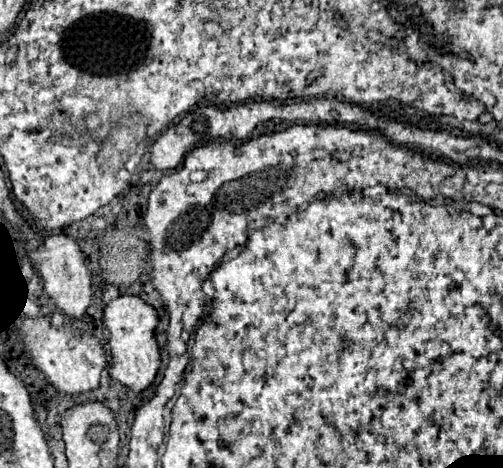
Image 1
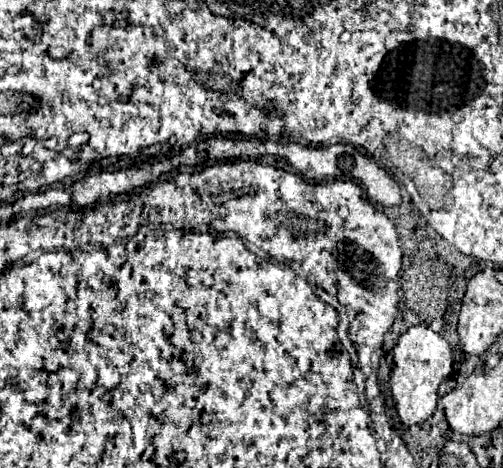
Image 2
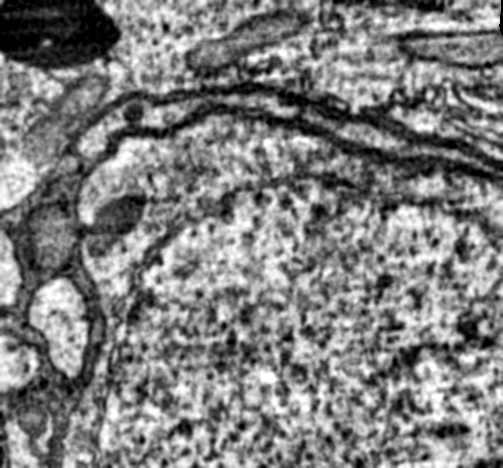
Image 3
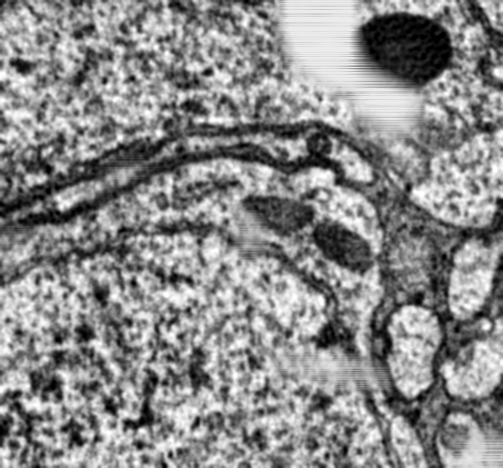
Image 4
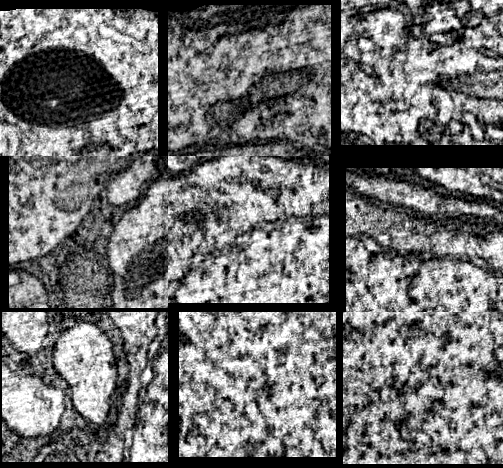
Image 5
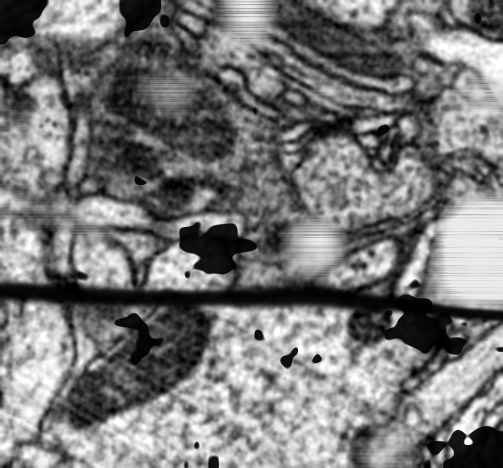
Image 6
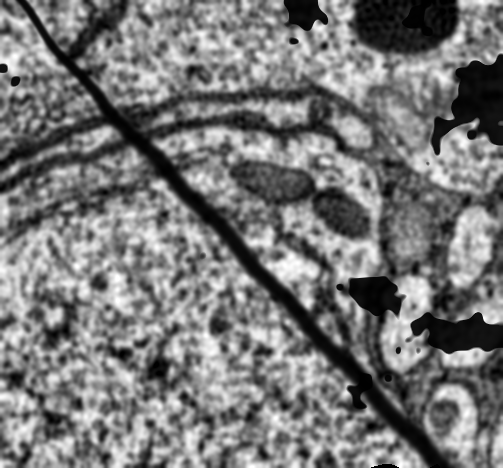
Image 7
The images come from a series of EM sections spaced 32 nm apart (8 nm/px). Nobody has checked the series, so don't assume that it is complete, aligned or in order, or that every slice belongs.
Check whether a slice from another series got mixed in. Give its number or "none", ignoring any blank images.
6

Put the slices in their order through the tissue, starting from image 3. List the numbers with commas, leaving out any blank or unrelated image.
3, 5, 2, 4, 7, 1

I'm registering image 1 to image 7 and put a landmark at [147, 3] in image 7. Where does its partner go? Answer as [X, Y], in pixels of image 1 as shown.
[362, 3]

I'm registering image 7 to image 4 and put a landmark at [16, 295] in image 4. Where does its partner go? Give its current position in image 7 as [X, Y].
[33, 244]

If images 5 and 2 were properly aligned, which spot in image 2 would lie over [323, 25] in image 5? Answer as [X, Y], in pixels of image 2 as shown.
[170, 23]

